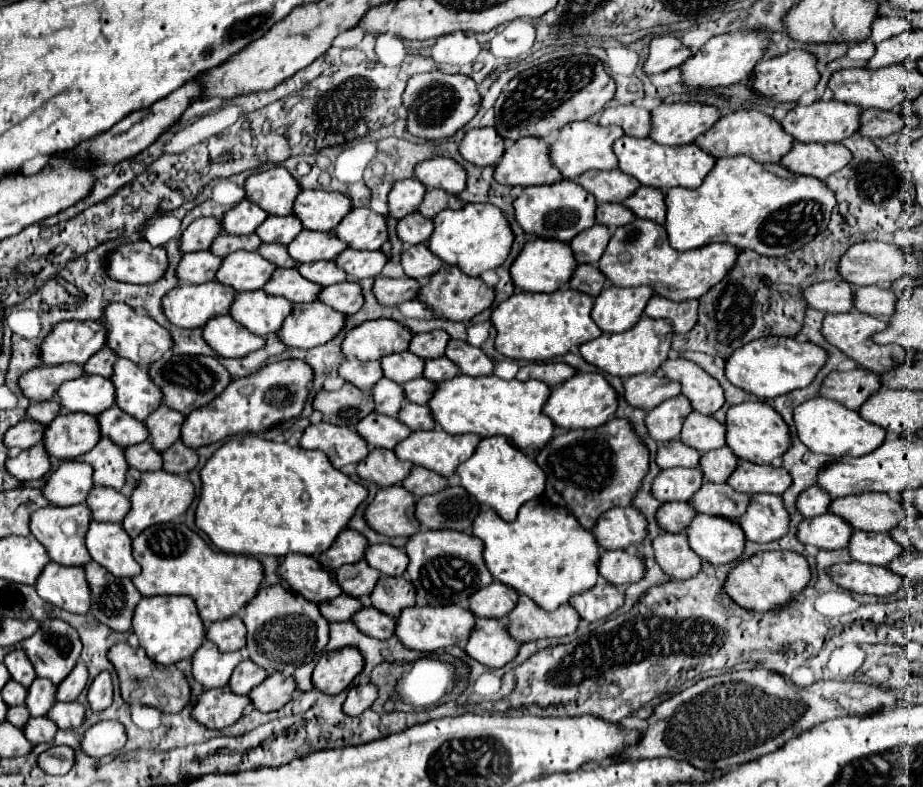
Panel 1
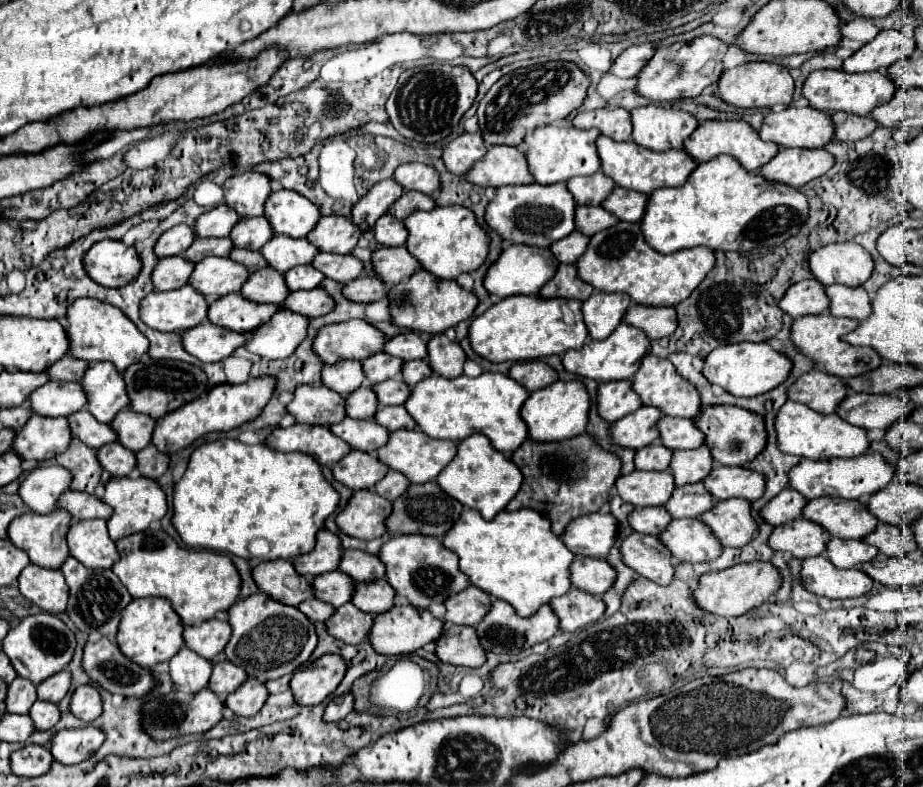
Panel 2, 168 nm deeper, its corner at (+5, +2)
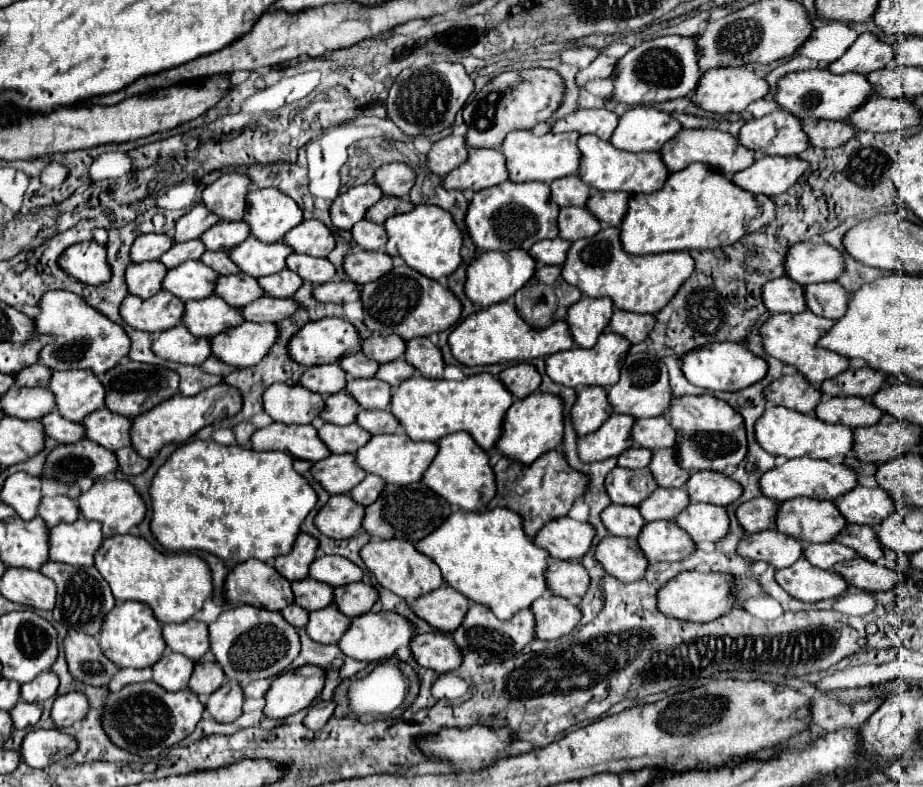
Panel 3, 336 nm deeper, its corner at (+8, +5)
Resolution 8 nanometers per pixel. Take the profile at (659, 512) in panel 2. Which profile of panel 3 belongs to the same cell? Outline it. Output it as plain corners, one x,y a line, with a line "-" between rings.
609,505
603,513
601,519
605,523
605,527
619,537
633,537
637,539
637,535
641,533
645,519
639,511
639,507
627,507
627,505

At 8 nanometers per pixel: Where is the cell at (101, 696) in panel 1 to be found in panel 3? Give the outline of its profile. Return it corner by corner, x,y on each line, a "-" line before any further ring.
69,691
67,695
59,695
53,703
51,717
55,725
61,727
71,727
75,721
81,721
89,711
89,699
83,691

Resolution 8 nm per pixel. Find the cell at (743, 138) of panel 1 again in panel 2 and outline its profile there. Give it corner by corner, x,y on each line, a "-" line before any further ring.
712,120
712,122
704,122
700,124
694,134
690,134
690,138
686,138
684,142
684,152
692,156
692,160
696,160
698,164
718,156
718,154
728,154
732,158
736,158
740,162
740,166
748,172
760,170
760,166
764,166
766,162
770,162
776,152
778,146
772,142
762,142
758,138
758,132
754,128
750,128
746,122
720,122
720,120

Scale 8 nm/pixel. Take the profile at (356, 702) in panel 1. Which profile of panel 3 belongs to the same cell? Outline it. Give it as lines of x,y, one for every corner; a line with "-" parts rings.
317,701
311,711
307,713
305,717
305,725
311,729
311,731
319,731
331,717
333,717
333,711
335,711
335,701

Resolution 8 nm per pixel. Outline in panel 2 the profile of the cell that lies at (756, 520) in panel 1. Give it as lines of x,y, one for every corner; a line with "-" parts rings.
730,498
716,502
712,510
698,516
722,546
744,546
756,532
756,522
750,516
750,502
744,498

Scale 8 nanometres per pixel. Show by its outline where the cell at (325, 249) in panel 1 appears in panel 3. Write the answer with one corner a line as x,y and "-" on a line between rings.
249,237
241,245
231,249
231,259
239,265
239,269
251,277
263,277
271,273
279,273
285,269
287,257
293,249
283,243
263,243
255,237

